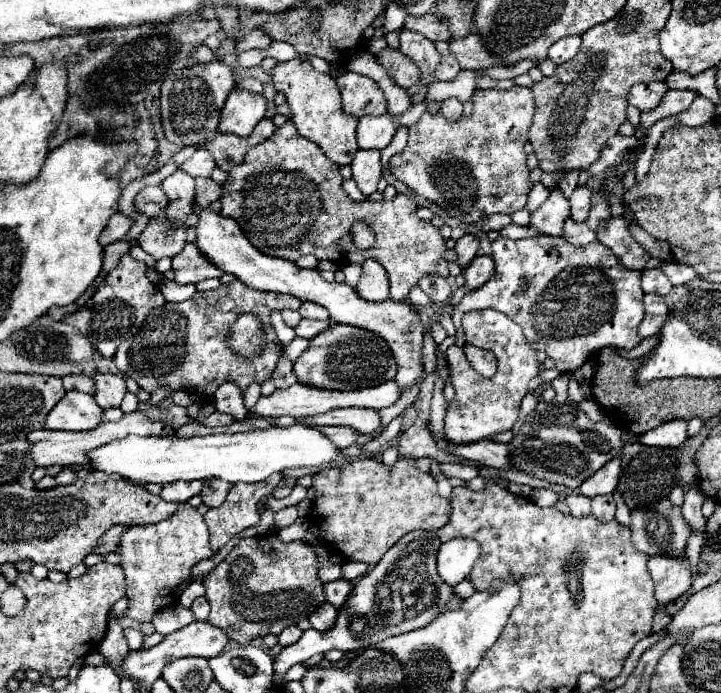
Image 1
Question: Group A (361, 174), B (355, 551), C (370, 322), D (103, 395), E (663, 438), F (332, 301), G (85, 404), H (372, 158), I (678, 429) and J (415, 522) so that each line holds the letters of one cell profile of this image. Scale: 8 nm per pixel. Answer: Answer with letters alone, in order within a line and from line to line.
A H
B J
C F
D
E I
G

